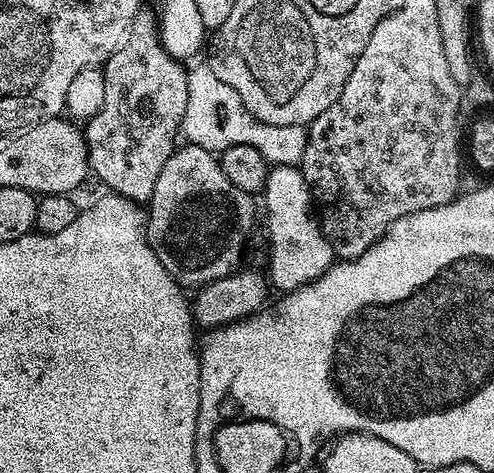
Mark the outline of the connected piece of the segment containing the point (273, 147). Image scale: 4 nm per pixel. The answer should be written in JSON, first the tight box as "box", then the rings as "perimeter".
{"box":[181,64,306,166],"perimeter":[[[202,64],[188,73],[188,108],[184,112],[181,133],[186,134],[185,141],[192,146],[199,146],[211,152],[227,150],[236,144],[248,144],[274,166],[298,166],[306,147],[305,126],[281,126],[264,124],[244,108],[244,100],[212,72],[209,64]]]}

